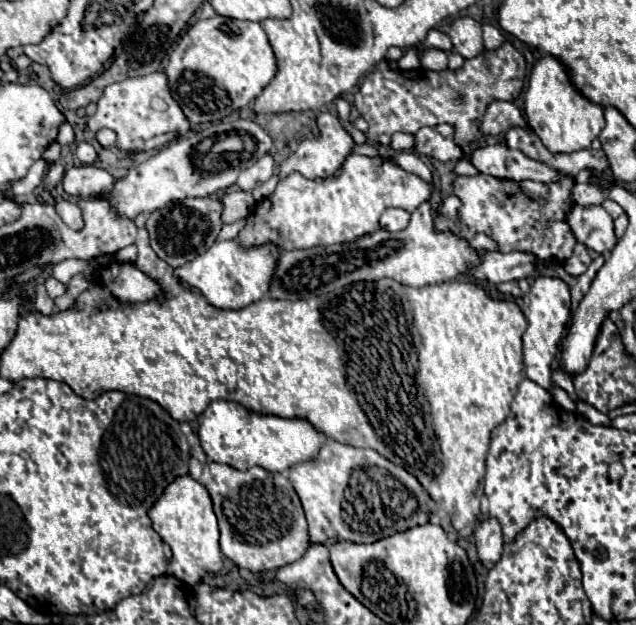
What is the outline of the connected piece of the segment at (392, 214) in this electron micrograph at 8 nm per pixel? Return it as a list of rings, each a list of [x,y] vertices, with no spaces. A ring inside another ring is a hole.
[[[387,209],[383,215],[381,215],[381,227],[387,229],[387,231],[401,231],[407,227],[409,223],[409,213],[403,211],[403,209]]]

